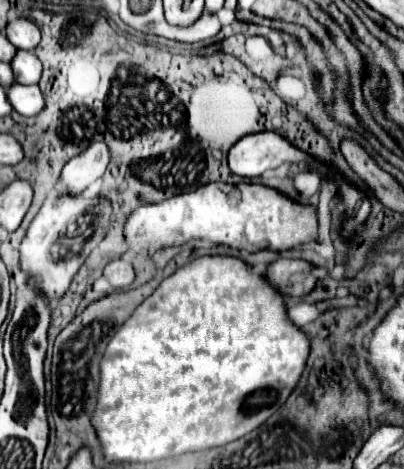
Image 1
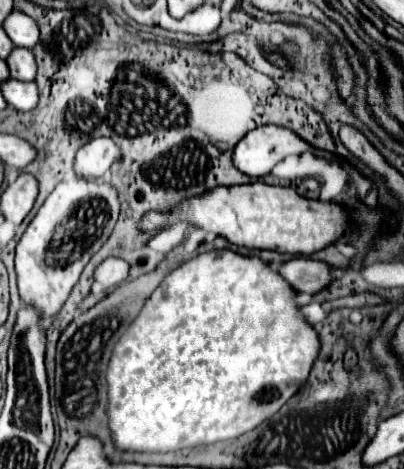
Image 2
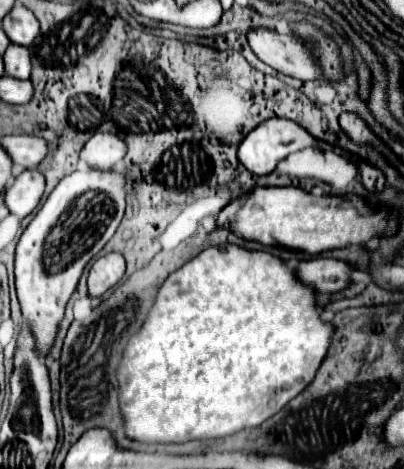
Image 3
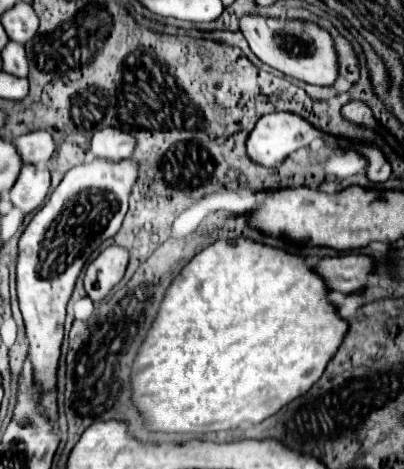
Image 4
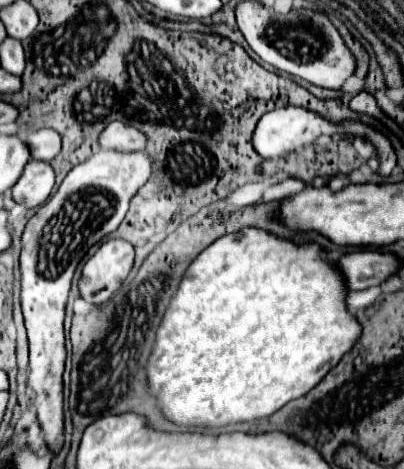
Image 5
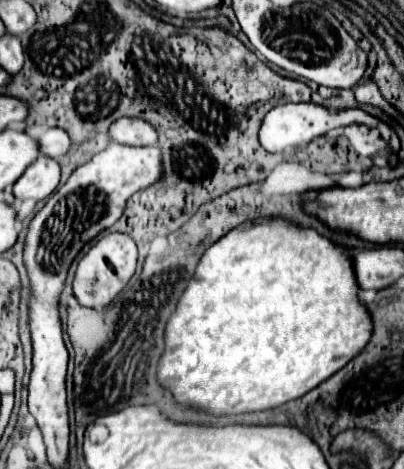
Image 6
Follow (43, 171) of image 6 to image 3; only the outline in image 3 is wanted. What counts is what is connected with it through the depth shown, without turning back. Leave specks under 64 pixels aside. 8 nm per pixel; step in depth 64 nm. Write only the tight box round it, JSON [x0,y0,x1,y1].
[4,170,44,218]

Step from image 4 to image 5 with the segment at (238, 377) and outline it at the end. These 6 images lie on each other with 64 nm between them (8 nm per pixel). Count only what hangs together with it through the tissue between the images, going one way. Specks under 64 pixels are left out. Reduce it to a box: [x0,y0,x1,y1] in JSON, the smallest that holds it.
[146,228,360,428]

